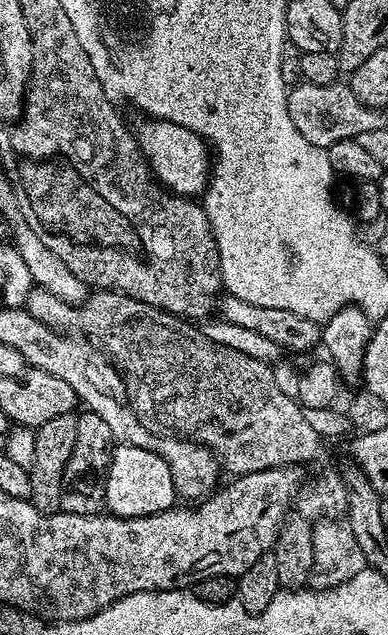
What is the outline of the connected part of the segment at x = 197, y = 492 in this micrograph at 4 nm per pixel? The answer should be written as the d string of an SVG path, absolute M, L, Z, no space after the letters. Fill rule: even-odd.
M87 387L82 388L81 395L88 399L88 404L93 405L94 410L98 411L102 415L103 419L110 427L115 428L115 434L120 440L128 447L140 447L146 451L155 451L160 457L164 459L169 465L169 473L173 477L173 485L175 486L176 496L183 501L202 501L212 494L220 486L221 480L219 480L219 473L221 474L221 464L216 458L214 452L210 448L203 446L200 443L192 441L184 441L179 437L160 437L153 430L148 430L144 424L139 422L136 412L132 410L130 406L122 407L115 399L110 399L105 392L99 387Z

